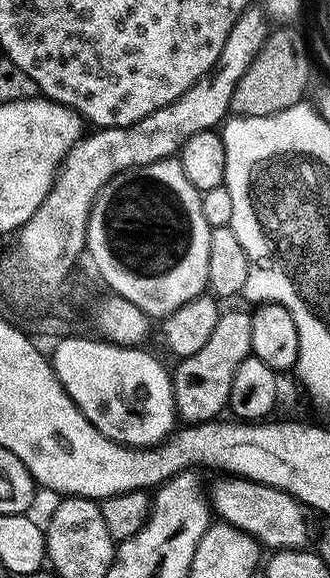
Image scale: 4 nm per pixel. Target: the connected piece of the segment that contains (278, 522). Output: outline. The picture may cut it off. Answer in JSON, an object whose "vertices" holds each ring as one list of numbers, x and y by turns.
{"vertices":[[220,477,215,491,210,491,209,502,214,513,229,526,235,526,253,536,260,547,268,551,301,550,311,538,311,522,302,502,272,486,254,482,248,478]]}

